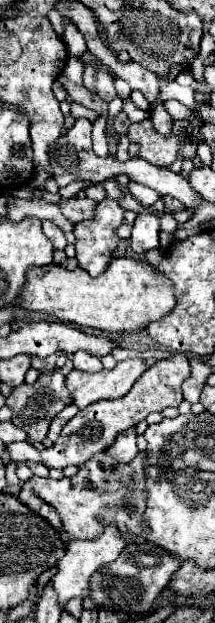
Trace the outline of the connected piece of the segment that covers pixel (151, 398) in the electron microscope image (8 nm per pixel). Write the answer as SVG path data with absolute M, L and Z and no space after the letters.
M175 353L171 359L157 361L153 367L149 367L133 385L133 389L115 401L97 401L85 409L81 409L61 431L59 439L45 451L41 451L41 459L45 467L63 469L67 465L81 465L89 461L93 455L105 451L113 445L117 435L121 431L127 431L135 427L139 421L143 421L153 411L163 411L167 407L179 407L183 401L181 385L185 379L189 379L191 367L185 353Z

